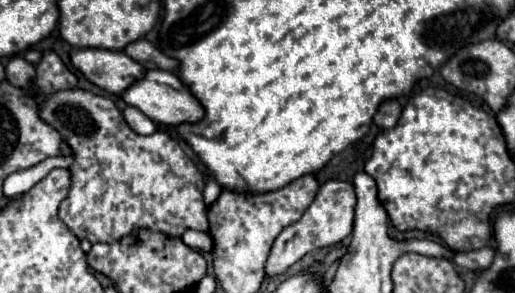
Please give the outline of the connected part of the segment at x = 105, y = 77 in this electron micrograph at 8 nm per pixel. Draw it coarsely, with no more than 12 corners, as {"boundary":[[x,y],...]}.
{"boundary":[[80,48],[72,66],[92,84],[122,94],[146,72],[118,50]]}

